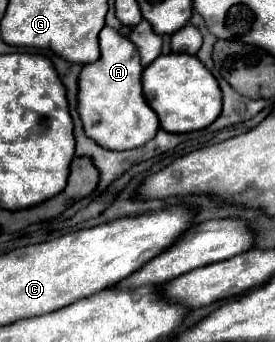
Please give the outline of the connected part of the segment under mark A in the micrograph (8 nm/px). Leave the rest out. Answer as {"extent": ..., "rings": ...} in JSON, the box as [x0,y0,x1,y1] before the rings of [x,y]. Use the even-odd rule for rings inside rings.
{"extent":[78,27,160,149],"rings":[[[112,27],[100,31],[100,59],[84,65],[78,85],[78,113],[86,133],[106,145],[106,149],[136,149],[142,147],[160,129],[156,113],[148,107],[142,93],[142,63],[136,45]]]}

